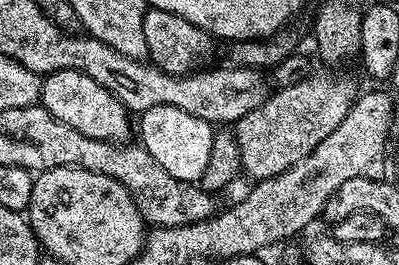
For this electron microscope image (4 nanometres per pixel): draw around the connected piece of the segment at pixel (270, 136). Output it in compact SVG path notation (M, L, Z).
M332 70L324 71L328 72L313 71L304 80L294 82L294 86L276 88L262 102L262 106L258 106L258 110L250 110L250 114L236 121L234 131L240 151L240 167L245 177L252 176L253 181L269 180L290 170L290 166L302 162L302 158L309 156L314 146L318 146L318 142L326 138L326 134L334 134L334 130L338 130L338 122L342 122L342 118L346 118L346 114L352 109L358 89L350 77L335 76L332 73L335 71Z

